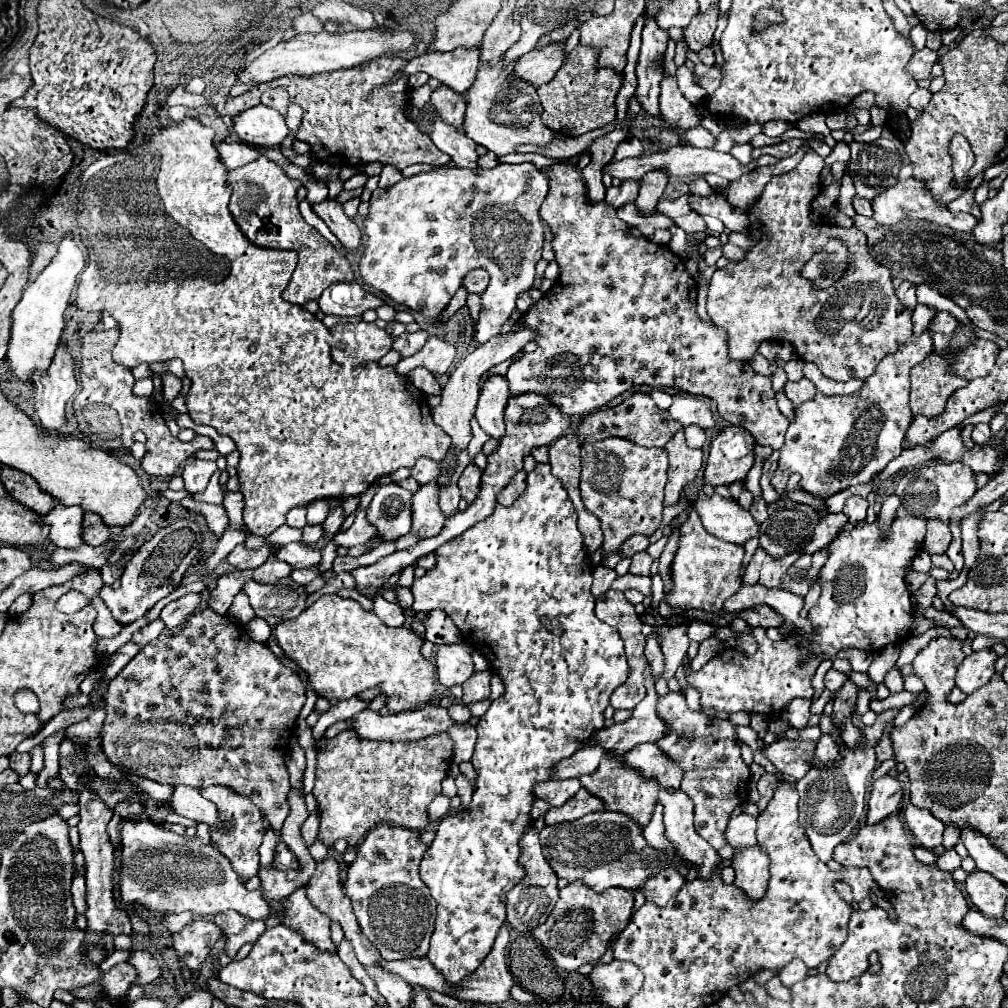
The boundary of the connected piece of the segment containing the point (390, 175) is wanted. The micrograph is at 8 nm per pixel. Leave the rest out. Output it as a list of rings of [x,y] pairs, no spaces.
[[[385,165],[379,175],[378,187],[386,189],[403,178],[402,172],[393,165]]]

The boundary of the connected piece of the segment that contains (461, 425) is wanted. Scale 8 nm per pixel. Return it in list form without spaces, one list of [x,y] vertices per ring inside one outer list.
[[[518,329],[516,333],[502,333],[498,337],[492,337],[488,343],[480,345],[476,351],[472,351],[458,367],[456,371],[450,375],[450,381],[442,387],[442,399],[440,405],[432,409],[432,419],[438,427],[442,427],[450,437],[452,437],[452,447],[450,449],[466,449],[470,439],[472,439],[472,431],[470,431],[470,419],[476,411],[476,401],[480,395],[480,383],[482,377],[486,375],[486,371],[490,371],[492,367],[500,365],[506,359],[512,359],[528,341],[532,341],[536,337],[536,333],[532,329]]]

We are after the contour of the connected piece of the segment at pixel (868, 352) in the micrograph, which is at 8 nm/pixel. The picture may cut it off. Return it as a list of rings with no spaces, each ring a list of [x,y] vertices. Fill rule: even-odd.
[[[808,151],[808,153],[804,155],[804,159],[802,159],[792,171],[788,171],[788,173],[784,173],[784,175],[778,175],[778,177],[772,177],[772,181],[764,187],[760,199],[758,199],[758,201],[750,207],[750,211],[748,211],[748,219],[750,219],[750,229],[748,229],[748,231],[750,231],[752,239],[756,241],[756,245],[746,253],[746,259],[744,259],[744,261],[740,261],[740,263],[738,263],[738,261],[730,261],[728,267],[716,269],[716,273],[712,275],[712,281],[710,281],[710,289],[708,289],[708,315],[710,315],[710,319],[712,319],[712,323],[714,323],[716,327],[720,327],[720,329],[724,329],[724,331],[728,333],[730,357],[736,359],[736,361],[750,361],[752,355],[756,353],[758,345],[760,345],[762,341],[766,341],[766,339],[770,339],[770,341],[788,341],[788,343],[794,345],[794,349],[796,349],[796,353],[798,353],[800,359],[812,361],[826,377],[834,379],[834,381],[868,379],[868,377],[874,373],[874,369],[878,367],[878,363],[882,361],[882,357],[886,357],[886,355],[890,355],[890,353],[896,353],[896,351],[908,341],[908,337],[912,335],[912,311],[908,311],[908,309],[900,303],[900,299],[896,297],[896,291],[894,291],[894,287],[892,287],[890,269],[878,265],[878,263],[870,257],[868,247],[866,247],[866,235],[864,235],[862,231],[858,231],[856,227],[838,229],[838,227],[834,227],[834,225],[830,225],[830,223],[824,223],[824,225],[814,225],[814,223],[812,223],[812,217],[810,217],[810,213],[812,213],[812,201],[814,201],[814,197],[822,191],[822,183],[820,183],[820,171],[822,171],[822,167],[824,167],[824,159],[822,159],[818,153]],[[830,237],[842,239],[844,245],[850,249],[850,261],[848,261],[850,267],[848,267],[848,273],[846,273],[842,279],[838,279],[838,281],[832,283],[832,287],[828,287],[828,289],[816,289],[814,285],[810,285],[808,279],[804,279],[804,277],[800,275],[800,269],[804,267],[804,263],[806,263],[814,253],[818,253],[818,251],[826,245],[826,241],[828,241]]]

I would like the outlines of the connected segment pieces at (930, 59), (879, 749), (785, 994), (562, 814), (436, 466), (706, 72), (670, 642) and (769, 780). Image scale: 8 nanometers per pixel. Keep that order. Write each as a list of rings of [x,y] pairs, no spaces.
[[[924,47],[922,51],[918,51],[918,53],[912,55],[912,59],[910,59],[908,65],[906,65],[906,71],[908,71],[916,81],[928,79],[930,69],[932,69],[932,65],[936,63],[936,59],[938,59],[938,53]]]
[[[890,723],[890,725],[886,727],[886,733],[884,733],[882,741],[876,745],[876,759],[878,759],[878,763],[882,763],[882,761],[886,761],[886,759],[892,759],[892,757],[894,757],[892,743],[890,743],[890,737],[888,737],[892,729],[894,729],[894,723]]]
[[[772,977],[772,979],[766,983],[766,991],[768,991],[768,995],[770,995],[770,997],[774,997],[774,999],[790,1001],[790,989],[788,989],[788,987],[784,987],[784,985],[780,983],[780,979],[778,979],[778,977]]]
[[[584,787],[578,789],[578,793],[574,797],[570,797],[570,801],[566,801],[566,805],[562,807],[554,807],[546,813],[544,817],[544,823],[546,825],[554,825],[554,823],[564,823],[564,821],[574,821],[574,819],[580,819],[588,813],[594,813],[594,811],[602,811],[602,801],[592,797]]]
[[[418,459],[414,469],[412,469],[412,479],[416,479],[420,485],[426,485],[426,481],[430,479],[436,479],[440,475],[440,463],[438,461],[432,461],[432,459]]]
[[[687,48],[686,57],[692,60],[695,64],[694,74],[700,76],[699,85],[706,89],[708,94],[711,94],[720,86],[722,75],[720,73],[720,68],[717,66],[707,66],[704,65],[699,59],[696,53],[690,51]]]
[[[686,625],[660,627],[658,633],[662,637],[662,653],[664,653],[664,661],[666,661],[666,669],[664,669],[662,677],[670,679],[670,677],[674,677],[676,669],[682,665],[690,639],[686,637]]]
[[[764,773],[764,775],[758,779],[758,783],[756,783],[756,789],[758,789],[758,793],[760,793],[760,799],[758,799],[758,803],[756,803],[758,813],[762,813],[762,811],[766,809],[766,805],[768,805],[768,801],[770,801],[770,797],[772,797],[772,793],[774,793],[774,789],[776,789],[778,783],[780,783],[780,779],[774,777],[774,775],[770,775],[770,773]]]

